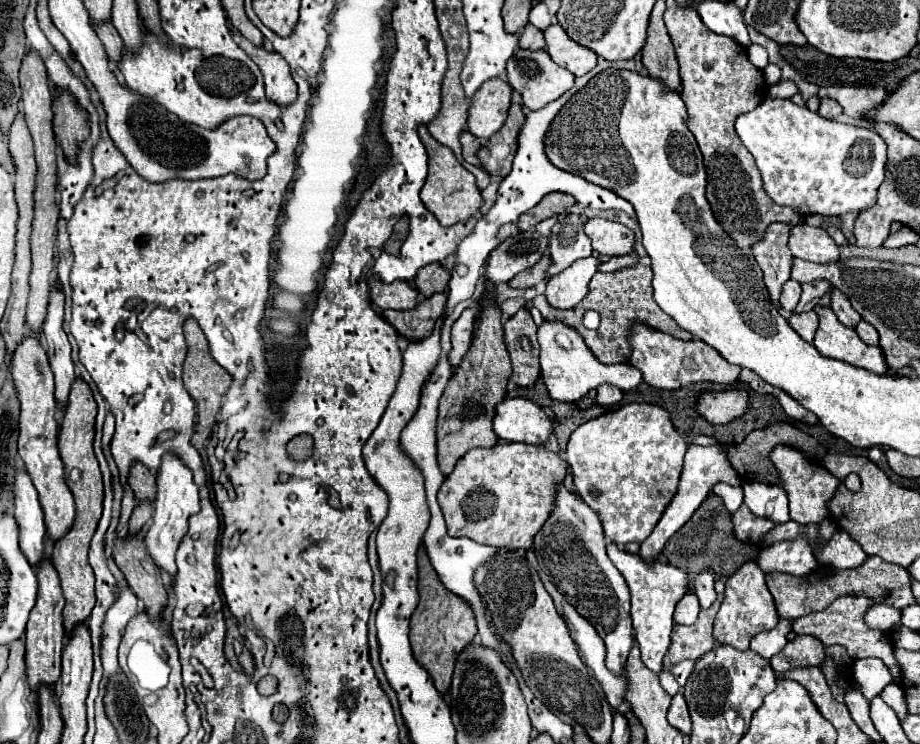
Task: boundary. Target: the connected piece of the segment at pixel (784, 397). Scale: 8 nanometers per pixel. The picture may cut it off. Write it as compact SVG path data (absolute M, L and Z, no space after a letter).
M780 392L780 394L778 394L778 400L780 400L784 412L786 412L790 418L800 420L800 422L806 422L806 424L816 424L816 422L818 422L818 418L814 418L814 414L812 414L810 410L806 410L802 404L798 404L790 394Z

